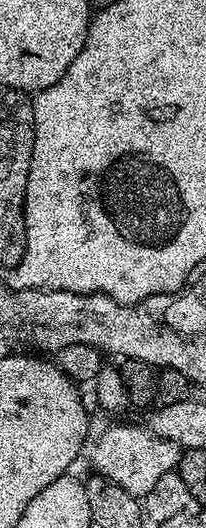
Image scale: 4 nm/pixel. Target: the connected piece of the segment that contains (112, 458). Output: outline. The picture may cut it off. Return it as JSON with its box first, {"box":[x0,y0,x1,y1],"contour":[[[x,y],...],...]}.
{"box":[91,425,180,499],"contour":[[[111,425],[96,439],[91,449],[91,465],[98,476],[129,491],[129,495],[143,499],[149,491],[153,491],[161,475],[172,472],[178,466],[180,456],[179,446],[161,439],[146,427],[137,429],[133,425]]]}

